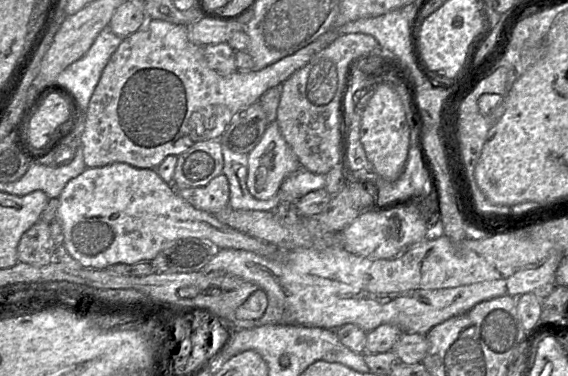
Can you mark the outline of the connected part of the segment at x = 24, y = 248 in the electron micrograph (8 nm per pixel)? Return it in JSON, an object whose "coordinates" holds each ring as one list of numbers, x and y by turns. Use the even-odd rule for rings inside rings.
{"coordinates":[[37,221,21,237,18,248,18,262,43,266,54,261,55,243,50,225]]}

